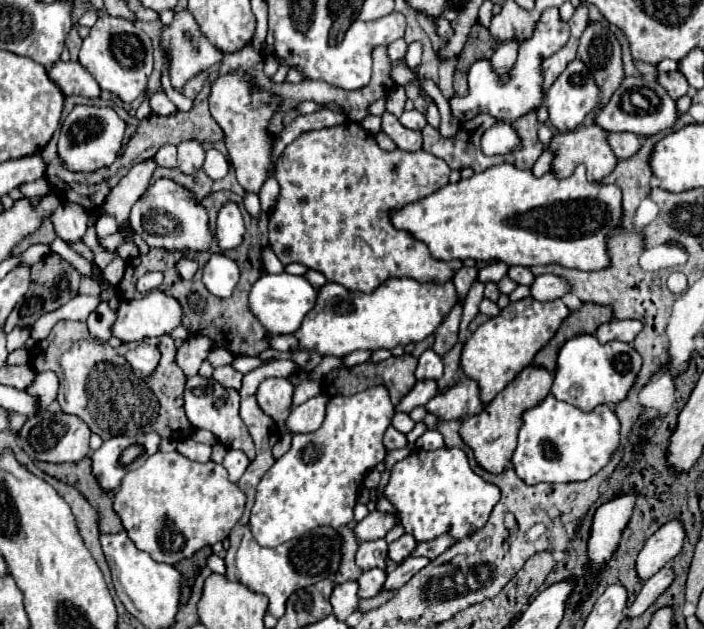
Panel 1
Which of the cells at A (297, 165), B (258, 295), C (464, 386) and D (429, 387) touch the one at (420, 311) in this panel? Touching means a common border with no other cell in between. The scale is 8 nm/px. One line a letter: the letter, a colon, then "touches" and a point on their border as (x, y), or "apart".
A: touches (384, 281)
B: touches (308, 312)
C: apart
D: apart

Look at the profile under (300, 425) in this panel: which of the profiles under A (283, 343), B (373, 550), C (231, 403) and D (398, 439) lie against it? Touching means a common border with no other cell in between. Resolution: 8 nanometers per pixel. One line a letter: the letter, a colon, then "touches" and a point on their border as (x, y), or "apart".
A: apart
B: apart
C: apart
D: apart

